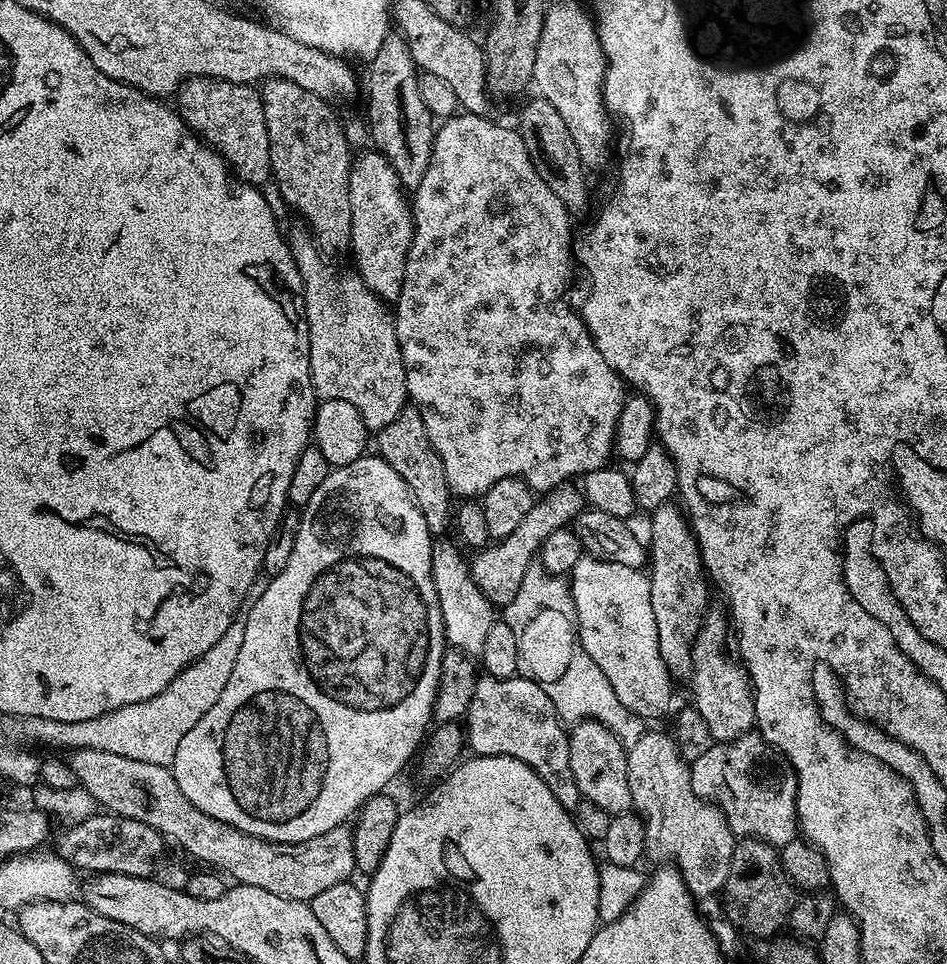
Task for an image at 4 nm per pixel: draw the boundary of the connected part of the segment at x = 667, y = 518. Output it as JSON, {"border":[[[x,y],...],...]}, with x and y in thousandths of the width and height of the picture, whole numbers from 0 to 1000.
{"border":[[[714,521],[699,523],[686,531],[686,537],[688,537],[688,540],[684,544],[684,556],[682,555],[682,572],[684,574],[686,588],[683,590],[682,596],[686,604],[686,629],[691,633],[691,649],[695,649],[695,674],[699,678],[699,687],[703,691],[706,701],[711,703],[717,703],[717,701],[727,703],[731,700],[731,671],[735,665],[735,659],[739,652],[739,647],[743,644],[743,640],[750,631],[750,628],[748,628],[748,610],[750,614],[750,603],[744,594],[743,584],[739,578],[739,567],[735,562],[735,555],[731,553],[730,543],[724,538],[719,524]]]}

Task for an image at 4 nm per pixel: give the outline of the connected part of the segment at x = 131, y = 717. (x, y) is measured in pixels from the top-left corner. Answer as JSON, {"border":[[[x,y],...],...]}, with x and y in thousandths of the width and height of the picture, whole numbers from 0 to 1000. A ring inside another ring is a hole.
{"border":[[[250,641],[246,643],[243,654],[213,678],[201,691],[193,693],[167,720],[164,726],[141,728],[137,732],[129,732],[116,741],[108,741],[103,745],[95,745],[91,749],[61,749],[53,745],[24,744],[17,755],[17,759],[30,772],[64,772],[71,778],[94,776],[95,778],[110,778],[112,782],[129,782],[129,786],[141,786],[141,790],[163,790],[163,795],[176,797],[184,790],[184,782],[188,778],[188,770],[196,766],[196,757],[230,728],[234,715],[251,684],[256,671],[256,658],[258,644]],[[168,730],[177,730],[174,734],[165,734]]]}

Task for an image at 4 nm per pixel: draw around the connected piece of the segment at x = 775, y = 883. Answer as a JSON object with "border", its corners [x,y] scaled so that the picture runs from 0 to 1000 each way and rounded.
{"border":[[[781,869],[778,870],[775,886],[771,890],[771,907],[762,922],[763,929],[763,949],[787,972],[818,972],[818,967],[832,957],[832,950],[843,933],[843,922],[828,905],[820,881],[804,871]]]}

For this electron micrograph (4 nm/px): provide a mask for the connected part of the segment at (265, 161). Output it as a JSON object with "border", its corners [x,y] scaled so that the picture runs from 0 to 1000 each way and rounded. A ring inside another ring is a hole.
{"border":[[[203,79],[190,89],[184,101],[185,111],[188,113],[194,128],[220,150],[221,154],[232,159],[232,163],[247,179],[250,188],[267,193],[279,193],[284,190],[287,182],[285,172],[285,143],[281,139],[281,118],[279,107],[275,105],[275,96],[267,88],[248,87],[221,79]]]}

